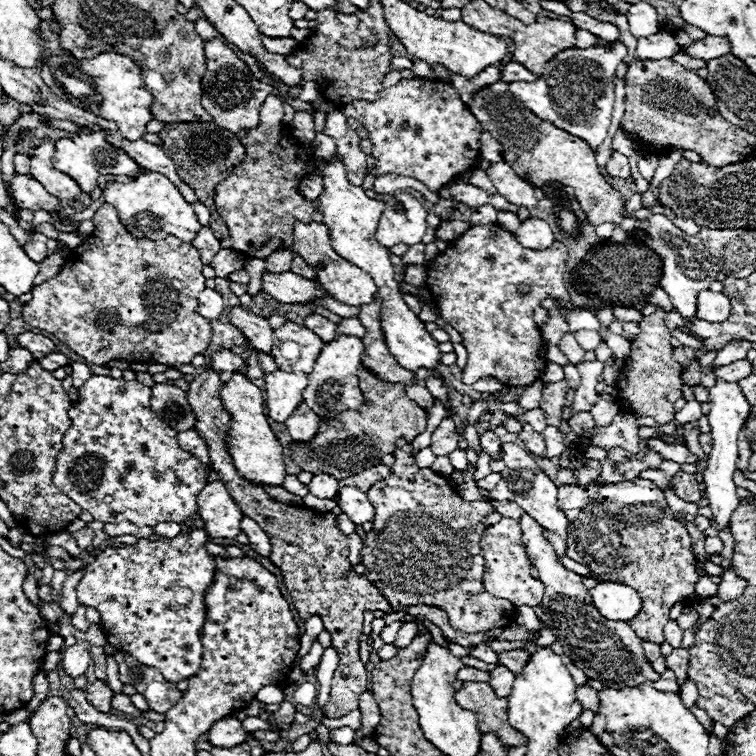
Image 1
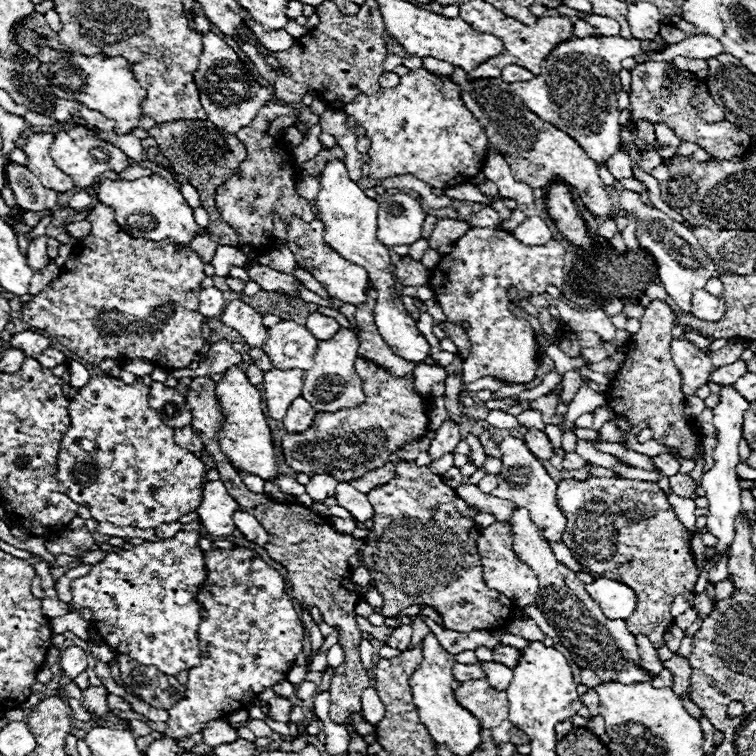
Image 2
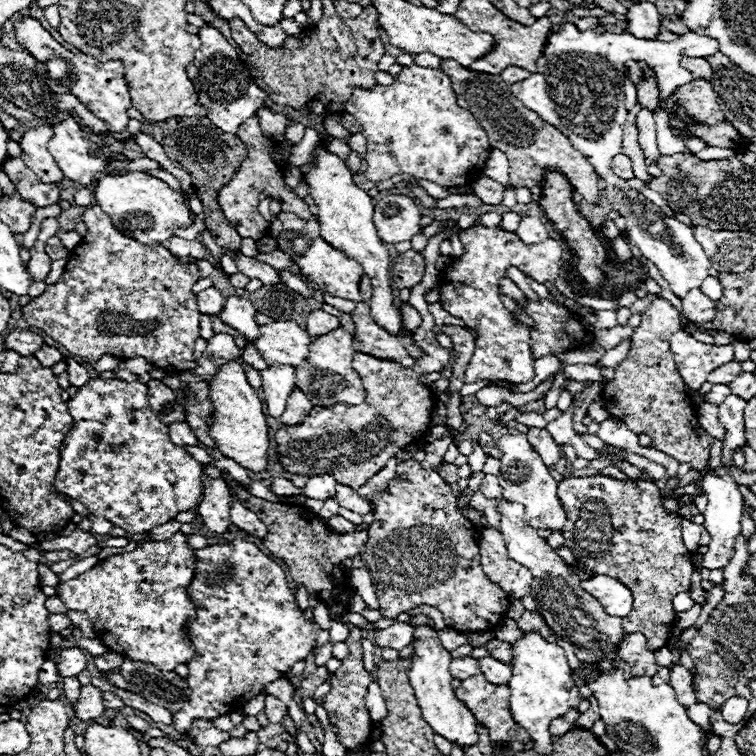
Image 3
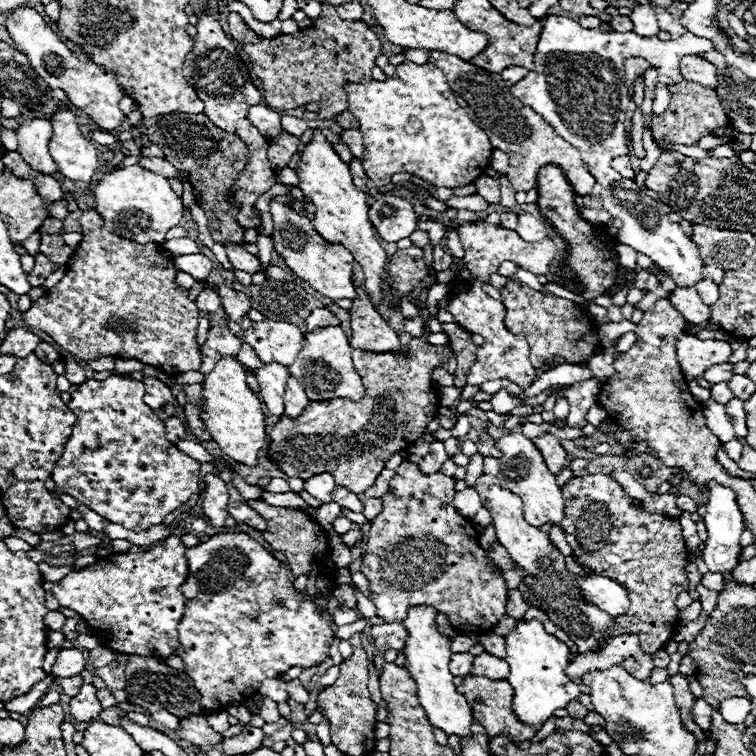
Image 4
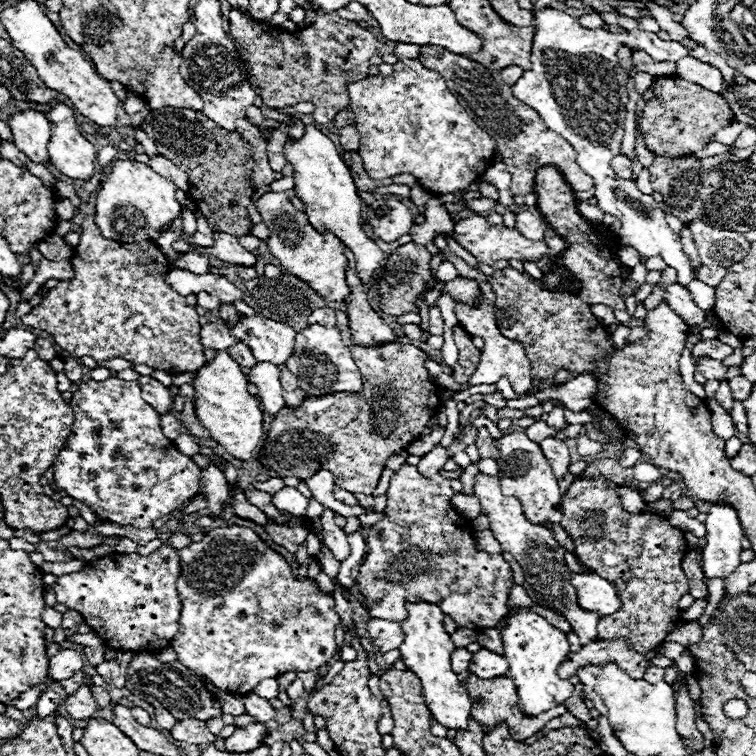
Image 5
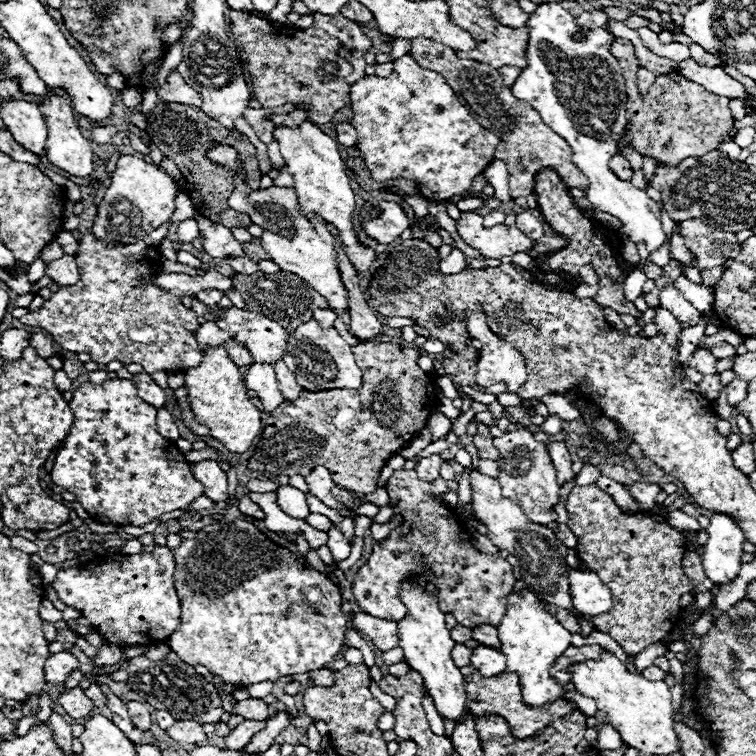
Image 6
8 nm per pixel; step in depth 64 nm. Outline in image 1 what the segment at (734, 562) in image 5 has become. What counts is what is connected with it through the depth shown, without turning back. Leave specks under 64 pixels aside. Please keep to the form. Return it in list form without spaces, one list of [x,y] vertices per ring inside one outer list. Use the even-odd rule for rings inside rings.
[[[716,382],[714,388],[708,390],[710,392],[710,426],[712,426],[712,452],[710,452],[710,458],[708,458],[708,466],[706,470],[702,472],[702,482],[704,482],[704,492],[706,492],[706,498],[710,500],[710,508],[712,508],[712,518],[710,522],[718,528],[728,528],[730,526],[730,516],[732,512],[738,508],[740,504],[740,498],[736,494],[736,484],[732,480],[734,472],[738,470],[736,468],[736,460],[738,460],[738,432],[742,430],[742,424],[750,412],[750,404],[746,400],[746,396],[742,394],[742,390],[738,388],[736,382]]]

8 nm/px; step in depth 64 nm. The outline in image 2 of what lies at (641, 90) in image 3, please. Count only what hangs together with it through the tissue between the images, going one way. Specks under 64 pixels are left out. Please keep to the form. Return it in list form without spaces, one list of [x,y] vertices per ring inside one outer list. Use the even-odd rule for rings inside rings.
[[[644,62],[632,70],[632,96],[630,96],[632,122],[638,124],[640,118],[648,118],[650,122],[656,124],[662,120],[674,130],[674,134],[682,142],[698,142],[706,152],[714,154],[714,160],[730,160],[730,158],[744,156],[752,146],[752,138],[746,132],[742,132],[728,120],[722,120],[716,124],[704,122],[698,116],[698,112],[688,104],[692,96],[692,88],[698,82],[698,78],[692,78],[688,82],[684,80],[668,82],[668,78],[664,76],[664,70],[666,70],[666,64],[662,62]]]

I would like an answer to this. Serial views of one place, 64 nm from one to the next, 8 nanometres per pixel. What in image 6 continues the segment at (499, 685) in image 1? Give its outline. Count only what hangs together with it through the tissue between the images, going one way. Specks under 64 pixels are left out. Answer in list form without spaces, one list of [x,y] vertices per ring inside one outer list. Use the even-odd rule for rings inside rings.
[[[476,646],[474,652],[472,652],[472,660],[470,664],[484,676],[484,678],[492,678],[500,672],[506,670],[506,656],[496,650],[496,648],[490,648],[490,646]]]

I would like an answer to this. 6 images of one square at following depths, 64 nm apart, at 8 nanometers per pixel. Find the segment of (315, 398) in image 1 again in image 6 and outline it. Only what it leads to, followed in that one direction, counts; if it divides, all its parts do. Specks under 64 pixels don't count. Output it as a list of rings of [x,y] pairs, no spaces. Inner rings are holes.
[[[308,320],[300,324],[288,336],[284,362],[290,372],[296,376],[298,384],[306,390],[332,390],[332,388],[352,388],[358,390],[362,386],[362,370],[356,366],[352,346],[344,342],[344,338],[334,328],[322,328],[316,320]]]

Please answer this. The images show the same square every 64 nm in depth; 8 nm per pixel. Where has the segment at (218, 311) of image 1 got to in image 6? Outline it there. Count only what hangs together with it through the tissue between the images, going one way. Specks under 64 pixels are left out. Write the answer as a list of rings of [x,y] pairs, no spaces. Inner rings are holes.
[[[200,290],[200,292],[196,294],[196,298],[198,298],[202,304],[208,304],[210,308],[216,308],[222,296],[224,296],[224,292],[220,292],[220,290]]]

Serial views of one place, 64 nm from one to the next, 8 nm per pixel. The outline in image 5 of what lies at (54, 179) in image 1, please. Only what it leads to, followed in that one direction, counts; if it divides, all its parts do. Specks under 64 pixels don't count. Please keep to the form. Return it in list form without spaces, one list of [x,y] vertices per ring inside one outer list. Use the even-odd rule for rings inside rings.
[[[20,110],[14,112],[8,120],[8,126],[14,136],[14,144],[34,162],[48,162],[48,140],[50,140],[50,122],[38,110]]]

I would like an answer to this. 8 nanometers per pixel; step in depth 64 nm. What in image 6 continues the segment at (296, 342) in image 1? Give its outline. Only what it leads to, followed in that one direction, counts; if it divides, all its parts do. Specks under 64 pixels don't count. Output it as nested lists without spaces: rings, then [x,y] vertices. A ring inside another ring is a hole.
[[[218,308],[216,310],[216,324],[224,328],[232,340],[240,340],[252,352],[254,362],[268,362],[282,358],[286,350],[288,332],[274,320],[242,310],[242,308]]]

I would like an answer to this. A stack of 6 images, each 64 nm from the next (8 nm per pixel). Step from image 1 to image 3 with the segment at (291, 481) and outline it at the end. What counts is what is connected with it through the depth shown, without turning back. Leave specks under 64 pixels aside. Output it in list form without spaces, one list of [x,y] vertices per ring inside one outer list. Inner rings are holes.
[[[274,478],[274,480],[272,480],[270,490],[272,490],[272,492],[276,492],[276,494],[280,494],[280,496],[296,496],[296,494],[300,494],[300,492],[302,492],[300,488],[294,488],[294,486],[292,486],[292,482],[290,482],[290,480],[286,480],[286,478]]]

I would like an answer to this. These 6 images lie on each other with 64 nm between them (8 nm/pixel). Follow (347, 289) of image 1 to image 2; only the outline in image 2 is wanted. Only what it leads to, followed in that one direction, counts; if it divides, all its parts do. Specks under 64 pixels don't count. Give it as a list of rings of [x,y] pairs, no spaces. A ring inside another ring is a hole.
[[[292,216],[290,224],[286,226],[286,246],[292,250],[292,254],[296,256],[296,262],[310,274],[314,274],[314,278],[328,290],[328,294],[332,298],[338,298],[342,302],[350,302],[350,304],[362,304],[366,302],[366,288],[370,284],[368,274],[362,266],[342,258],[334,248],[330,248],[324,242],[324,224],[320,220],[312,220],[312,222],[304,222],[296,216]]]

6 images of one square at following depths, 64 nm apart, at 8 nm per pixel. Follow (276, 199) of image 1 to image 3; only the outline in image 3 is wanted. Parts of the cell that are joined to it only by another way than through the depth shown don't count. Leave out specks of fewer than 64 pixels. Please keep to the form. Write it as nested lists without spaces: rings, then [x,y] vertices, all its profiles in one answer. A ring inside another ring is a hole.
[[[256,118],[244,120],[244,124],[240,124],[240,130],[236,132],[236,136],[246,144],[248,158],[242,162],[236,176],[220,190],[218,196],[220,196],[220,208],[224,210],[224,216],[232,222],[232,226],[238,228],[238,234],[242,238],[254,238],[254,240],[260,240],[262,236],[268,234],[268,222],[256,210],[258,202],[266,196],[280,198],[284,212],[294,212],[298,216],[312,216],[308,210],[308,204],[302,198],[298,198],[290,186],[286,186],[284,168],[280,168],[270,156],[274,152],[274,142],[262,134],[258,120]]]

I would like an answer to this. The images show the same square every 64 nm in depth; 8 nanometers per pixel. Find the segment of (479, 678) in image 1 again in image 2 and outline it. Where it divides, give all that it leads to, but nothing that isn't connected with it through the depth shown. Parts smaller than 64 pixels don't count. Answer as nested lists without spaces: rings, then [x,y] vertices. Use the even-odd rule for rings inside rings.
[[[454,664],[452,668],[452,676],[460,682],[464,680],[478,680],[478,678],[484,678],[484,670],[480,664]]]

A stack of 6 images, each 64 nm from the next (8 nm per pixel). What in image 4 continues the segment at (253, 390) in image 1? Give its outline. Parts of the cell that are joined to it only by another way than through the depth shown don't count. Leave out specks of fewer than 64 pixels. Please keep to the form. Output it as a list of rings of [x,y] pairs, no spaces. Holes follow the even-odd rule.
[[[222,356],[216,362],[216,368],[204,374],[202,394],[204,394],[204,404],[200,418],[204,420],[204,426],[208,428],[212,440],[218,442],[222,452],[228,454],[232,460],[240,464],[256,466],[258,450],[266,442],[266,426],[264,426],[262,402],[248,388],[244,366],[236,362],[232,356]]]

